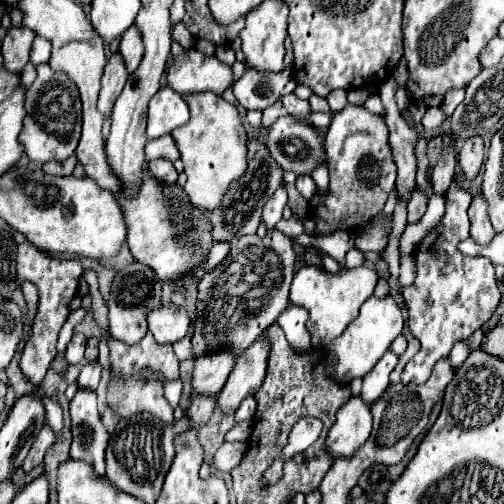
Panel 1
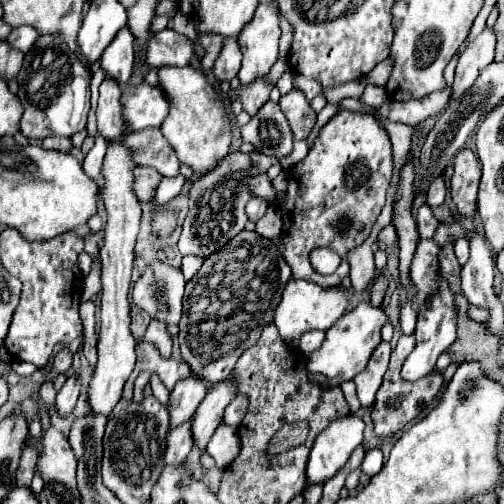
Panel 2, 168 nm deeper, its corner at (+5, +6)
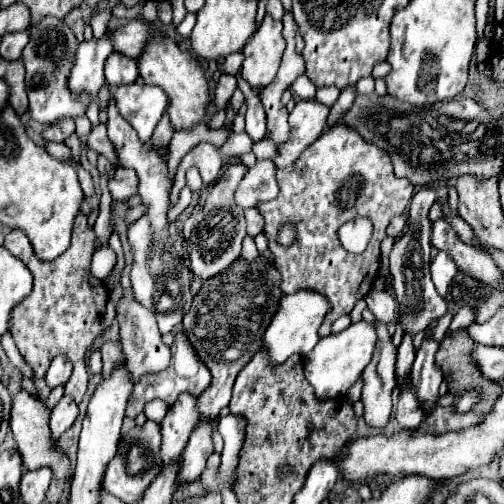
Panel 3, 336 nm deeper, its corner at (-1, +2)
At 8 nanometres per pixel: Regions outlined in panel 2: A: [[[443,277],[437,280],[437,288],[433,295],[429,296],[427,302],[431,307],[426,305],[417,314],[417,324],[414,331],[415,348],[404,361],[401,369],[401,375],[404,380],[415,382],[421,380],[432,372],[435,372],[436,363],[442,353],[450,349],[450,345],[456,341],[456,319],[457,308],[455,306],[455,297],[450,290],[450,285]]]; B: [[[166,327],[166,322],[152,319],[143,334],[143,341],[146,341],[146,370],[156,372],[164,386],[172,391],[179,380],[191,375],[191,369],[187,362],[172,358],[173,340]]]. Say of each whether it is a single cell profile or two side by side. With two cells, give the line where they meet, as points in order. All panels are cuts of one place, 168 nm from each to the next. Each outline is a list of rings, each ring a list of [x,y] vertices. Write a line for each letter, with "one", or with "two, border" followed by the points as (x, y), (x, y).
A: one
B: two, border (146, 341), (151, 341), (163, 357), (171, 355)

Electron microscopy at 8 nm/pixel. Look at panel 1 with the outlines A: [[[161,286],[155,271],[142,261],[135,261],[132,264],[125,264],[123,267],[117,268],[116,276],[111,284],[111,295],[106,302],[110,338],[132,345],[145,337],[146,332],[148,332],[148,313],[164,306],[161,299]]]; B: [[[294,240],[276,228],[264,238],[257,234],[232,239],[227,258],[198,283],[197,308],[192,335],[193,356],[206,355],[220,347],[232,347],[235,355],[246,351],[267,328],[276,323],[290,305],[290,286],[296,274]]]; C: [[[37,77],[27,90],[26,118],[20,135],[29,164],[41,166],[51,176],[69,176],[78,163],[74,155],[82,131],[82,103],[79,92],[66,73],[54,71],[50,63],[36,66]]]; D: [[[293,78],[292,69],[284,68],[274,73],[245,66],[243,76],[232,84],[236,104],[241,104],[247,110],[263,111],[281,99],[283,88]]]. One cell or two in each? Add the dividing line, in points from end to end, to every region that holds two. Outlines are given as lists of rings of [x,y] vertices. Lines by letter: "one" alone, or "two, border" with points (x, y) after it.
A: one
B: one
C: two, border (73, 155), (69, 155), (63, 161), (50, 159), (40, 165)
D: one

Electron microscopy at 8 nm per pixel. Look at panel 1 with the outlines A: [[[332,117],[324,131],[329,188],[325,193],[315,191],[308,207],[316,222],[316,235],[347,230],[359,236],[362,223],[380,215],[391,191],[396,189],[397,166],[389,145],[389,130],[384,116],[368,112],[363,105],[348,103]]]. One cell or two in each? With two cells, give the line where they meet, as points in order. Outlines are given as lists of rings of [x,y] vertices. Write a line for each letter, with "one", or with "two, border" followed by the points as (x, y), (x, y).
A: one

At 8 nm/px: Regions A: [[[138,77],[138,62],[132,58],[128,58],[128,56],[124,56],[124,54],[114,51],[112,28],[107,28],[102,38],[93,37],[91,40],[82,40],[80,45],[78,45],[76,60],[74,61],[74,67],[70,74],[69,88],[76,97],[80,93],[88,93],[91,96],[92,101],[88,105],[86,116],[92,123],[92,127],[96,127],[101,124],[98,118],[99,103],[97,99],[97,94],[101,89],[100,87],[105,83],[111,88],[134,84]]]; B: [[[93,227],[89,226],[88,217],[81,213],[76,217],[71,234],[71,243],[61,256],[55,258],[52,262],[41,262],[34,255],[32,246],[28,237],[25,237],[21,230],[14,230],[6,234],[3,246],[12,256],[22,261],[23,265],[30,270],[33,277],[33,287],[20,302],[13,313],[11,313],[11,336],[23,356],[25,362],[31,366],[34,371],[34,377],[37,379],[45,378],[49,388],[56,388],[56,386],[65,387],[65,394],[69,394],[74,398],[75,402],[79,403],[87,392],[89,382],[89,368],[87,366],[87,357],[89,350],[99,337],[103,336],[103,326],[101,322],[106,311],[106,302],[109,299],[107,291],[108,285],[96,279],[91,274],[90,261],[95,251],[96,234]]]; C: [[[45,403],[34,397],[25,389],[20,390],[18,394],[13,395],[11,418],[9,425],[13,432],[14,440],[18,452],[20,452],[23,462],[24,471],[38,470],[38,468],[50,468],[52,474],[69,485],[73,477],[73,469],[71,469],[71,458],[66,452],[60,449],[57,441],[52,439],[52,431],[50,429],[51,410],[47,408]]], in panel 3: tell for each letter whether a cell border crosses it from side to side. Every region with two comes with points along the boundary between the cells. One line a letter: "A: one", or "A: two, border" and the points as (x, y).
A: two, border (115, 51), (104, 63), (104, 78), (107, 82)
B: two, border (44, 377), (51, 361), (62, 354), (72, 365), (65, 386)
C: one

